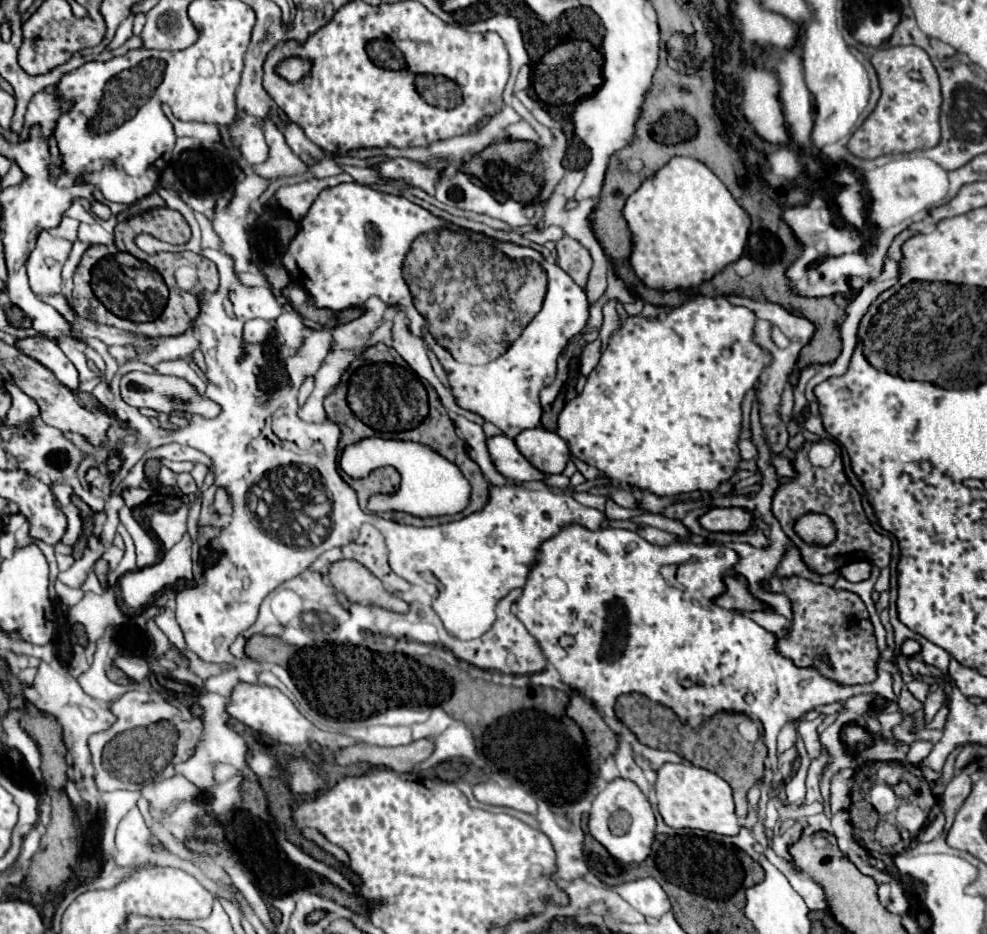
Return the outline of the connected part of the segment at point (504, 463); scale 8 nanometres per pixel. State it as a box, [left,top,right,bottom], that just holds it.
[487,436,543,482]

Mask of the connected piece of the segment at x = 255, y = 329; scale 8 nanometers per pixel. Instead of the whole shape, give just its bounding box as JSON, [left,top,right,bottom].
[243,318,269,344]

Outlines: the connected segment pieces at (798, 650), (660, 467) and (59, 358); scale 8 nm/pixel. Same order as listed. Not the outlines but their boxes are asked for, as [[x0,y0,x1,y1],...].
[[761,576,879,686],[557,296,767,496],[17,338,79,392]]

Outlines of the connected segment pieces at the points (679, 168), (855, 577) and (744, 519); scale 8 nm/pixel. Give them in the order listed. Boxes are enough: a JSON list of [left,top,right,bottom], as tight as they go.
[[623,156,750,294],[839,561,872,582],[699,508,753,532]]

